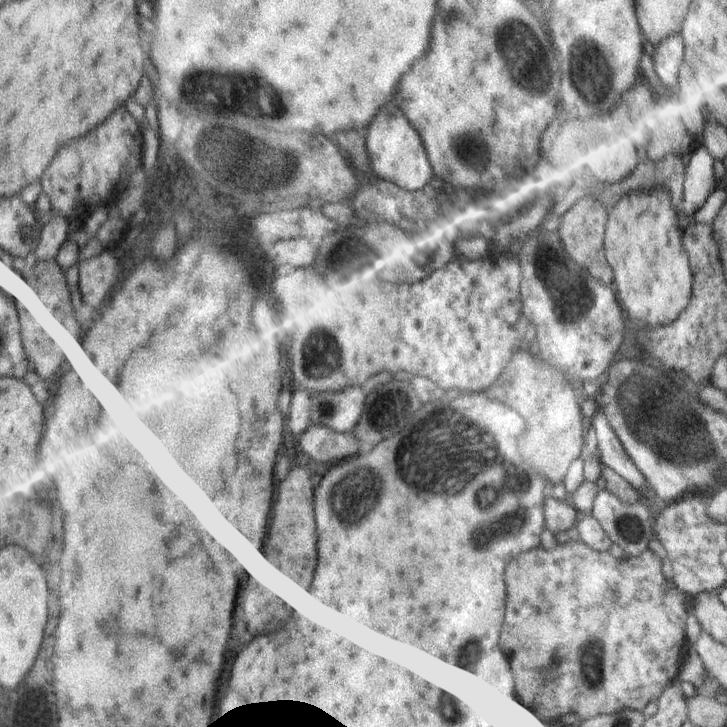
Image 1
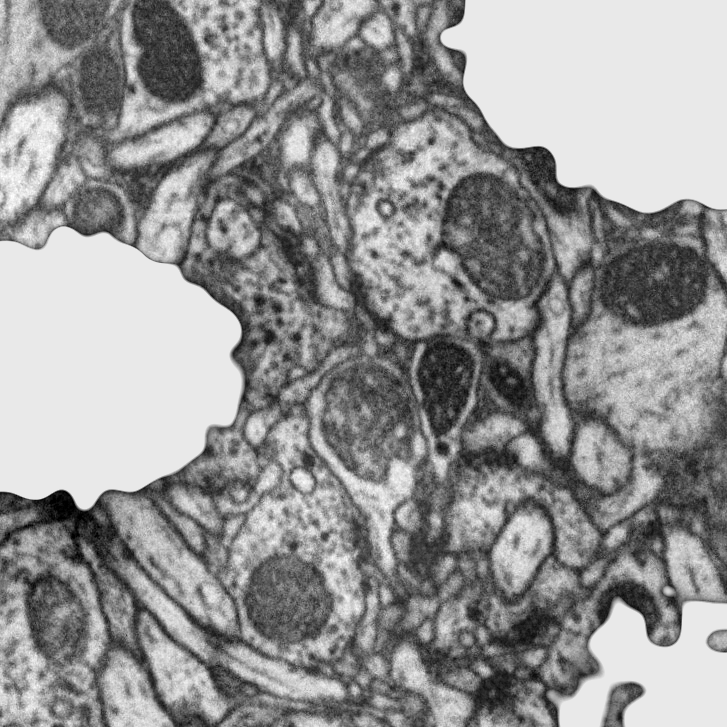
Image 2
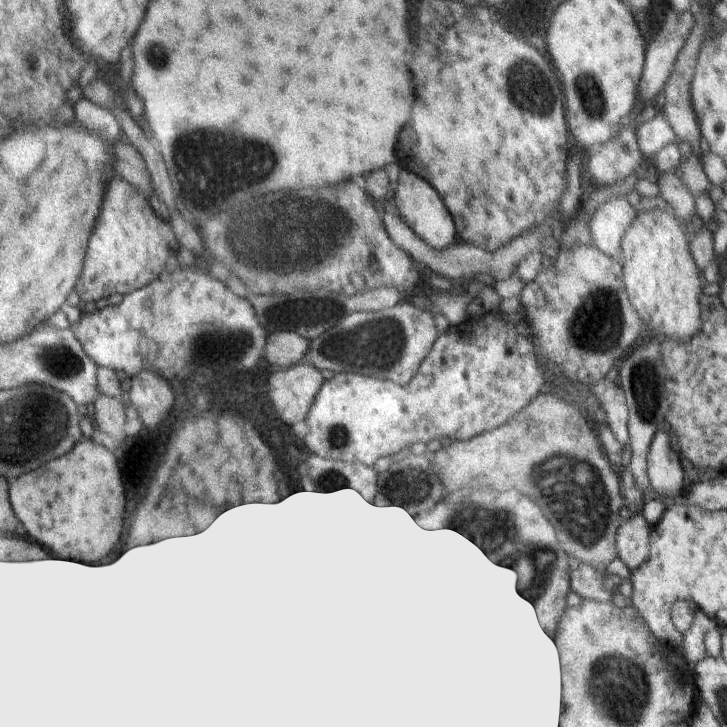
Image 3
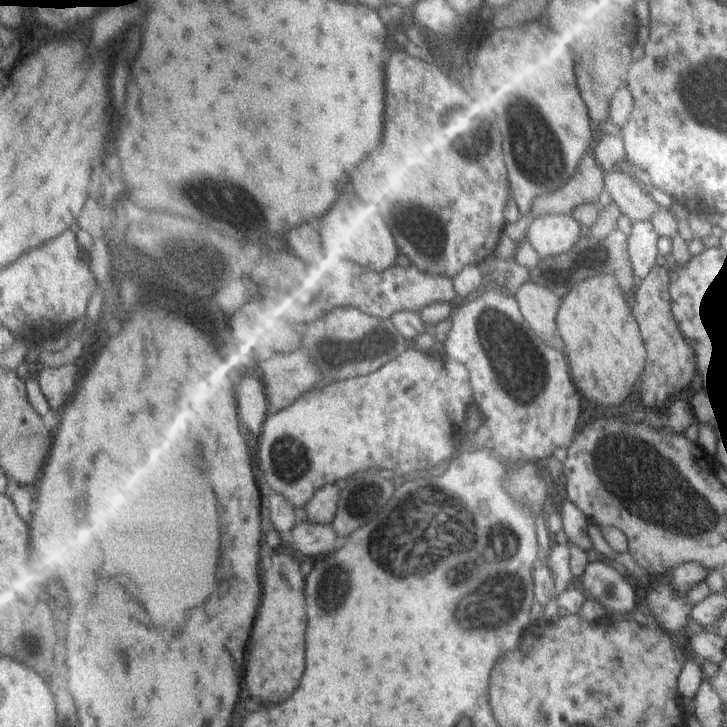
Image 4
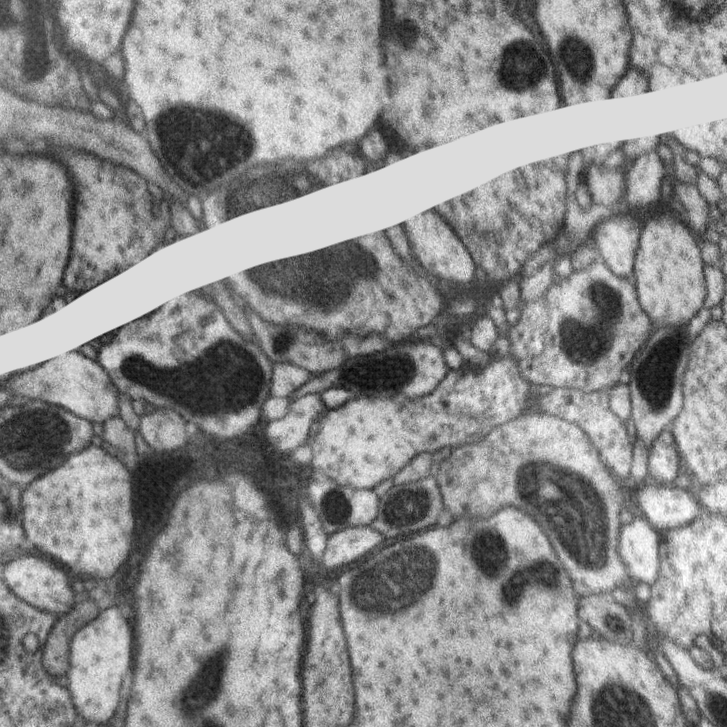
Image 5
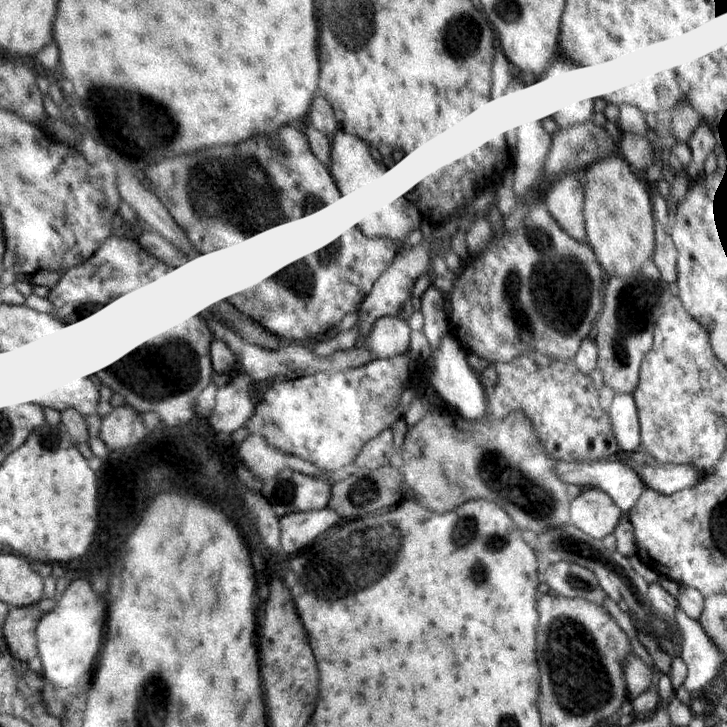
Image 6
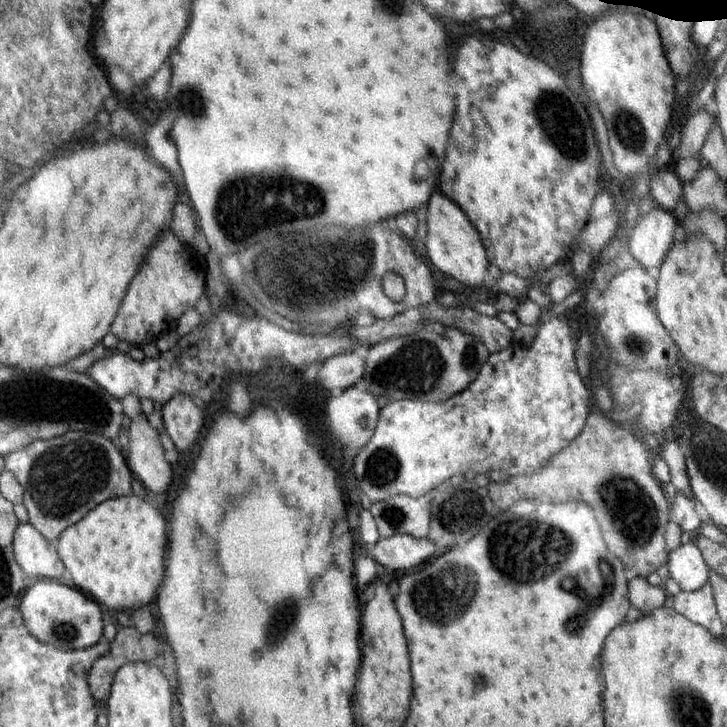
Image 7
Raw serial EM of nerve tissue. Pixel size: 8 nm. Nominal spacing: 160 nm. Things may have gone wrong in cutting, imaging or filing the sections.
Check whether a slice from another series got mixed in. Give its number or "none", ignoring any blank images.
2

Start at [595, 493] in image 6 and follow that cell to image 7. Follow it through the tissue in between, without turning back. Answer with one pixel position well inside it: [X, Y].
[686, 564]

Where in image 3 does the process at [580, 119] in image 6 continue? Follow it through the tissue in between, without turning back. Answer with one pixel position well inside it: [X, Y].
[673, 31]

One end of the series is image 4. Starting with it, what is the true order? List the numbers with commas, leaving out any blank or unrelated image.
4, 1, 7, 3, 5, 6

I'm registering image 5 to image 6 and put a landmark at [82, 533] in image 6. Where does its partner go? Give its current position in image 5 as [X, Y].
[122, 547]

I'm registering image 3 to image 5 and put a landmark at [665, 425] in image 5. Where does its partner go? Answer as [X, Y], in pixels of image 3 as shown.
[664, 422]

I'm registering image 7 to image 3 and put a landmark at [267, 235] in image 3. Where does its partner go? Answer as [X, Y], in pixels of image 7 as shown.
[303, 273]

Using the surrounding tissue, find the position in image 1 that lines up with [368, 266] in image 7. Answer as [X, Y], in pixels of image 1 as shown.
[310, 167]

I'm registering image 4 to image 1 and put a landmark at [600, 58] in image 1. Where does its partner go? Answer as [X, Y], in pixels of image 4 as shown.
[546, 127]

